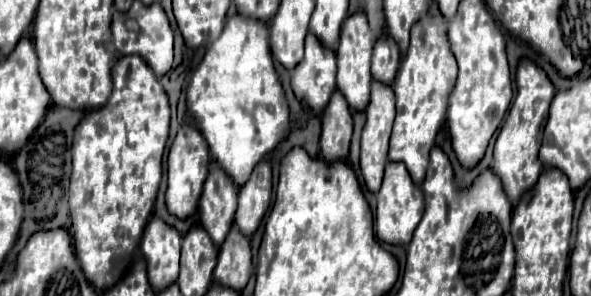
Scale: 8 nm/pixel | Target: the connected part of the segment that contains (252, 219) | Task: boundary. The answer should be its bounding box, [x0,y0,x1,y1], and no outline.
[235,160,271,236]

